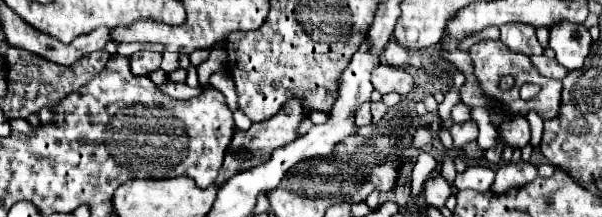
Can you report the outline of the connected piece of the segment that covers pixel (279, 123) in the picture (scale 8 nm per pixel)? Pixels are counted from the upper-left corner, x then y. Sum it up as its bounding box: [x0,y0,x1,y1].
[219,100,305,182]

